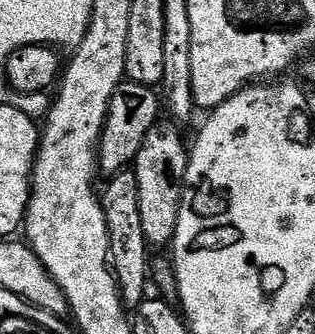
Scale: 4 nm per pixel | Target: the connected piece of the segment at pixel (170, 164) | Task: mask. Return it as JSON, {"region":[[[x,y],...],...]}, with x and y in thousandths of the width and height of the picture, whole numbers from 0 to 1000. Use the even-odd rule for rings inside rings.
{"region":[[[502,359],[483,392],[470,392],[470,407],[457,416],[457,440],[444,440],[419,497],[419,512],[432,524],[432,560],[444,560],[444,668],[457,680],[467,737],[476,740],[537,737],[559,704],[559,668],[578,617],[578,569],[590,563],[590,515],[603,485],[597,422],[578,413],[578,398],[562,383],[575,386],[549,359]]]}

